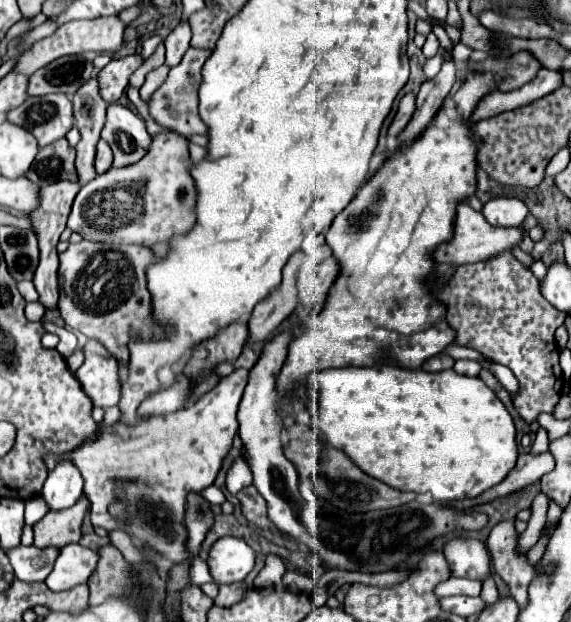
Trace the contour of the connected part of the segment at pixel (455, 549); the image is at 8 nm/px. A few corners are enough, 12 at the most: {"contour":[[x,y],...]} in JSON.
{"contour":[[451,540],[445,558],[451,576],[485,582],[493,576],[483,542]]}

